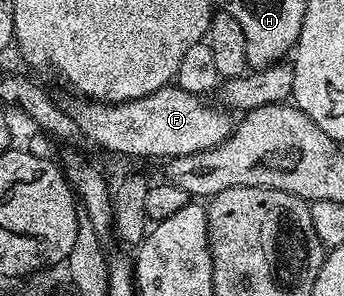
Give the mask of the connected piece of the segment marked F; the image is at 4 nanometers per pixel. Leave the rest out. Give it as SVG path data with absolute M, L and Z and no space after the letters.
M177 85L162 87L145 97L137 97L124 103L100 103L86 97L75 97L71 104L66 104L65 110L69 117L73 117L73 121L77 121L77 129L84 140L87 138L93 146L100 147L103 151L112 151L115 155L132 155L135 159L166 161L173 157L213 149L231 136L233 126L233 115L230 110L219 105L210 107L200 96L185 93L185 89Z

